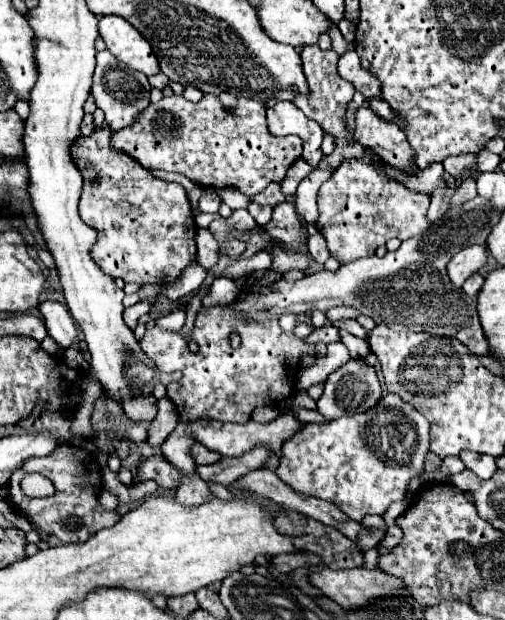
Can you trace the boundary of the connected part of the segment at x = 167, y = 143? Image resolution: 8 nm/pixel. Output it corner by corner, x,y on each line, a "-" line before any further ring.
205,93
199,103
191,103
183,95
151,103
137,125
113,135
113,147
129,153
149,171
173,171
201,187
235,187
245,195
257,195
269,183
285,179
287,169
301,157
303,139
271,135
261,101
237,97
237,107
227,109
217,95

